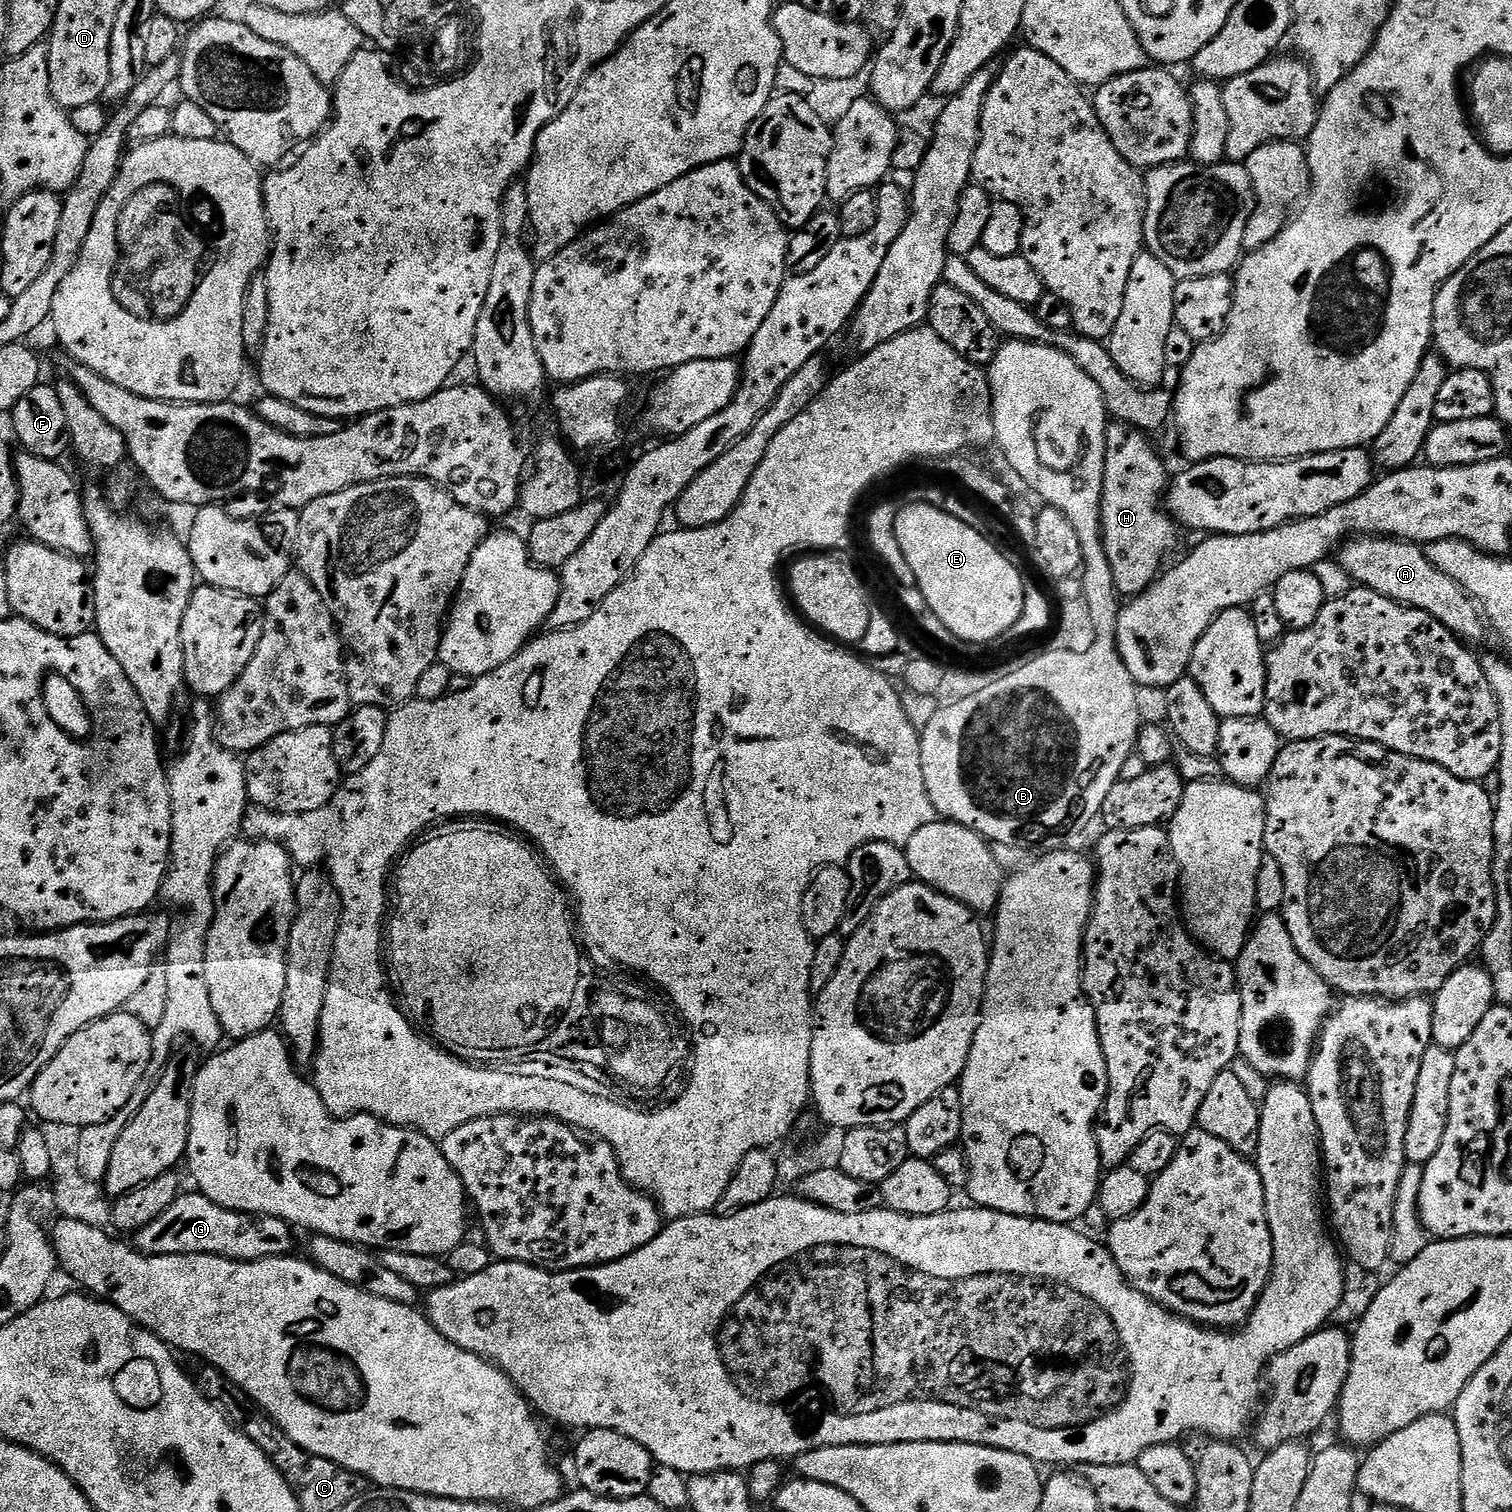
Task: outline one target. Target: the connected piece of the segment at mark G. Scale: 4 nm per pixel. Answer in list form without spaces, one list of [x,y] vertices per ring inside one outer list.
[[[199,1190],[185,1191],[150,1226],[142,1226],[134,1234],[135,1248],[145,1256],[221,1256],[227,1260],[265,1260],[275,1256],[287,1256],[292,1249],[293,1229],[282,1218],[262,1216],[251,1212],[235,1212],[223,1208]]]

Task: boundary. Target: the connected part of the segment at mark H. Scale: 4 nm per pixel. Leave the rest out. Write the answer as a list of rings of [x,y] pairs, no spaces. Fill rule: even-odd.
[[[1112,422],[1106,430],[1102,534],[1110,570],[1114,573],[1114,586],[1124,598],[1142,595],[1156,581],[1165,567],[1164,559],[1175,550],[1180,540],[1181,529],[1171,515],[1162,510],[1170,471],[1148,440],[1151,440],[1149,433],[1129,424]]]

